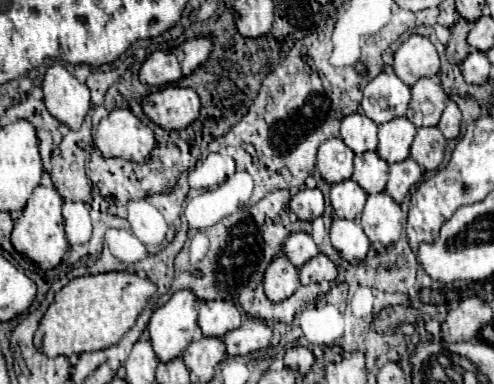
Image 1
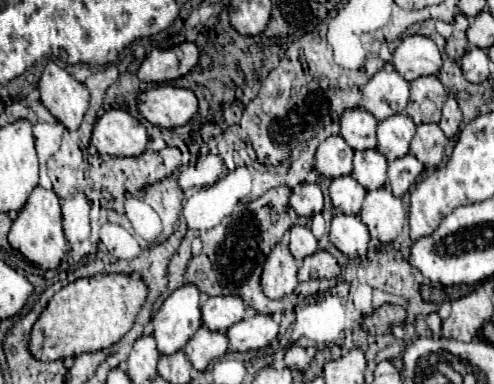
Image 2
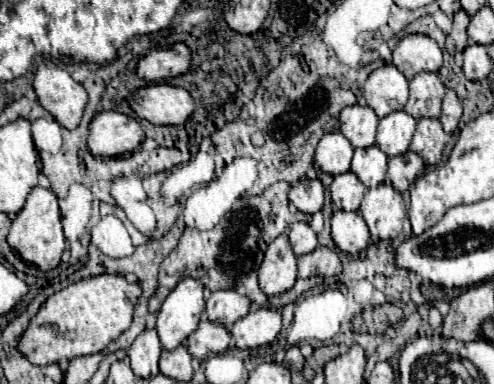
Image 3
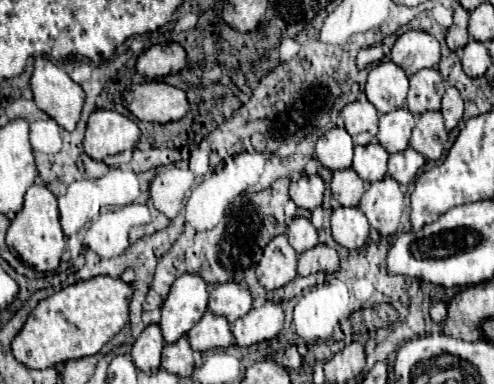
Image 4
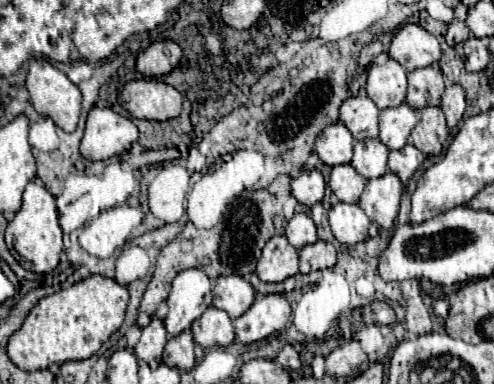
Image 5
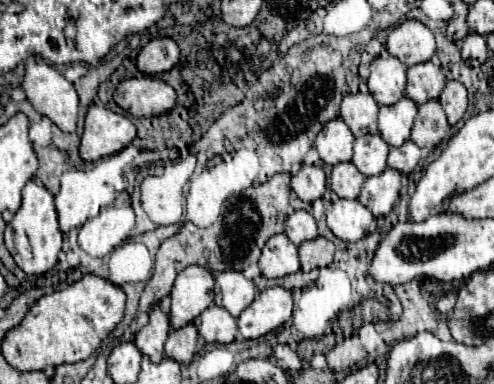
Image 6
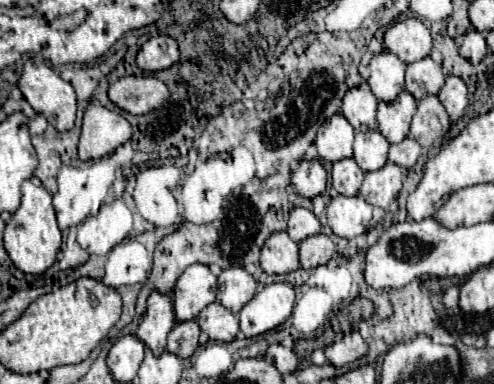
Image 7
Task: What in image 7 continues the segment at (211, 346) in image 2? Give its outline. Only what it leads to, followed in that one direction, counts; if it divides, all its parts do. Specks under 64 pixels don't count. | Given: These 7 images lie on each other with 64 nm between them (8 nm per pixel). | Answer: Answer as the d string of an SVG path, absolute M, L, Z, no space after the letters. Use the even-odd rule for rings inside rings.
M220 302L208 304L200 314L198 314L198 324L200 328L218 342L232 342L240 330L238 316L224 308Z

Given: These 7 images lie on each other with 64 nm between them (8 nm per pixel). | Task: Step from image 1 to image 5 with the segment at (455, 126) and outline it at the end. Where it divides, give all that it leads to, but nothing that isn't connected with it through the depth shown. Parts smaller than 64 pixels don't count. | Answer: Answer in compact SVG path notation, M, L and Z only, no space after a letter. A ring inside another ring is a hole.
M450 84L444 94L442 94L442 104L440 108L444 110L446 114L446 120L448 120L448 126L456 126L462 116L464 116L464 110L466 110L466 94L464 94L464 88L460 84Z

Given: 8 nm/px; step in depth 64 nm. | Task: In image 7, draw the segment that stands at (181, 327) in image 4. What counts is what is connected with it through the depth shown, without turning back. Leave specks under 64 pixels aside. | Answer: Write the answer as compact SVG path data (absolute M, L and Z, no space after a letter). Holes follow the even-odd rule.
M192 264L184 270L174 286L174 312L176 320L192 320L216 300L216 276L204 264Z

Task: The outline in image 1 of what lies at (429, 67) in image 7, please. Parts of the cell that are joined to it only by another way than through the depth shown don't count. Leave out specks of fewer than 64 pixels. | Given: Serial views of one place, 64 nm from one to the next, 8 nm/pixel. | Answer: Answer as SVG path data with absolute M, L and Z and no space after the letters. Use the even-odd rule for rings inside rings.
M420 78L412 86L412 100L408 106L408 120L420 128L420 126L436 126L442 110L446 106L446 92L444 88L434 82L432 78Z

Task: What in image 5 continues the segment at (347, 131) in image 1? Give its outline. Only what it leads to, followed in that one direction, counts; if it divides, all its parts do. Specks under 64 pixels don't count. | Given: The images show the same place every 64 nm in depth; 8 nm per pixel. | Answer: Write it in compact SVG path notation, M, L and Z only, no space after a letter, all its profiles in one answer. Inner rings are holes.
M354 96L342 102L340 120L356 140L378 136L378 106L368 96Z

